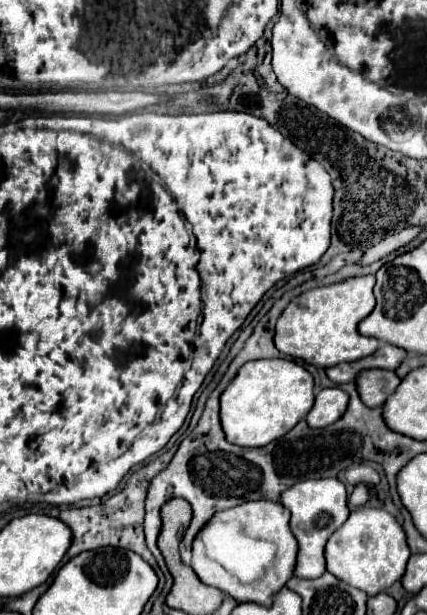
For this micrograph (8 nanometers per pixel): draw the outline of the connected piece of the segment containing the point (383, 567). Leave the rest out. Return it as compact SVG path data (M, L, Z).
M370 505L354 509L346 523L326 543L328 571L368 595L378 595L398 581L406 571L408 557L410 549L400 523L386 509Z

